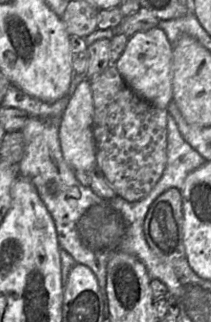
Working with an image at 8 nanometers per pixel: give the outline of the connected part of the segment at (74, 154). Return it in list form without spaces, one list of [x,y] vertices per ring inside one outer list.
[[[88,80],[73,93],[61,117],[59,140],[67,164],[74,170],[91,171],[97,166],[93,133],[94,103]]]

